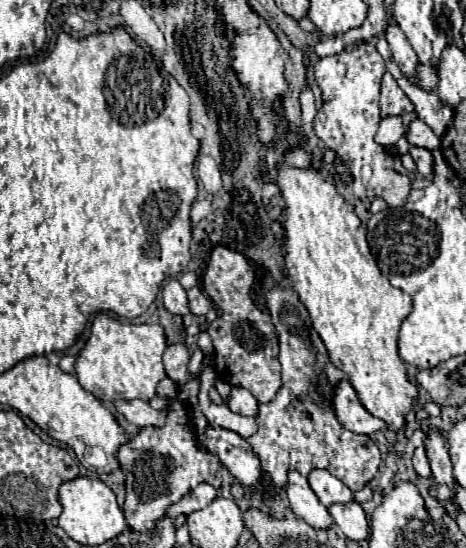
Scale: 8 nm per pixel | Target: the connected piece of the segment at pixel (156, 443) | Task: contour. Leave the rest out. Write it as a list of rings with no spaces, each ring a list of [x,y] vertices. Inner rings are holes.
[[[171,403],[165,409],[165,427],[141,429],[117,453],[117,459],[121,461],[123,471],[127,473],[127,499],[123,511],[129,527],[135,531],[151,531],[155,521],[165,515],[165,509],[171,503],[177,503],[193,487],[197,487],[197,483],[207,481],[213,487],[221,485],[221,463],[217,455],[201,451],[197,447],[187,407],[189,405],[185,403]]]

